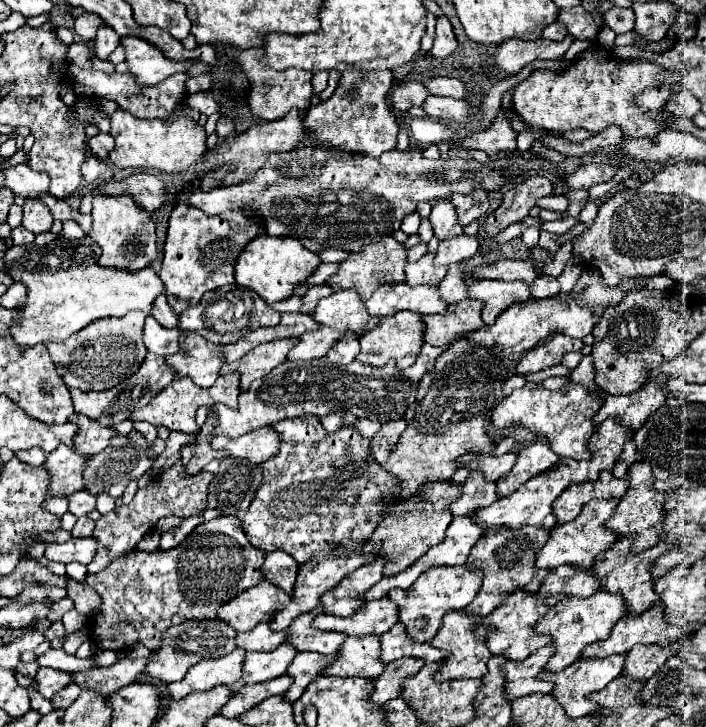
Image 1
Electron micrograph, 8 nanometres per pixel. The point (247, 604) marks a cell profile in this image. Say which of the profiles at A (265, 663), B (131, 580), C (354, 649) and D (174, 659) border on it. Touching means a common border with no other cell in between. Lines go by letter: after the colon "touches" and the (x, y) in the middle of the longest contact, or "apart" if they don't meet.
A: apart
B: touches (235, 596)
C: apart
D: touches (226, 624)

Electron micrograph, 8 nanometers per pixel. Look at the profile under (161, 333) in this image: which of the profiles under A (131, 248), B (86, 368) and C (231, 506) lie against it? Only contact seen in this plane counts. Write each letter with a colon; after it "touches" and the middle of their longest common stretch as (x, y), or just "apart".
A: apart
B: touches (142, 334)
C: apart

